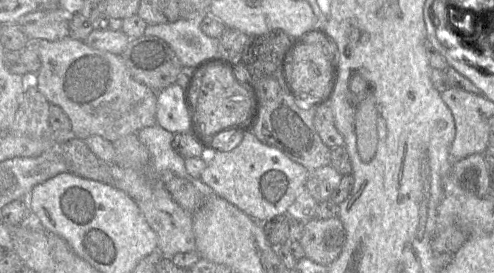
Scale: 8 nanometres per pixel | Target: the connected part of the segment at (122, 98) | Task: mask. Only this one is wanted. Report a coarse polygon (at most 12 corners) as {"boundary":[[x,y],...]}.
{"boundary":[[70,35],[31,42],[31,83],[75,138],[157,123],[157,93],[121,55]]}

